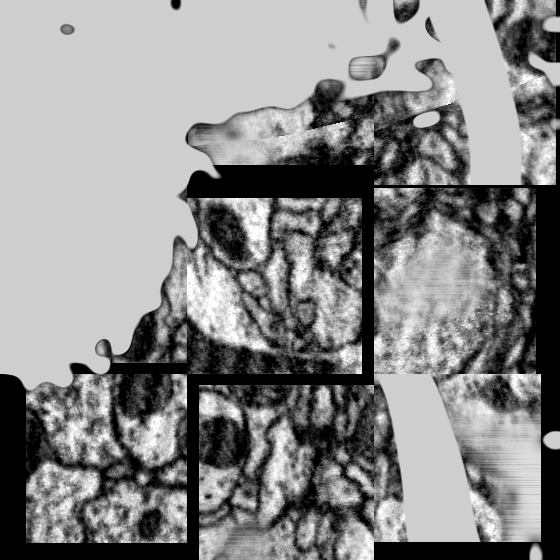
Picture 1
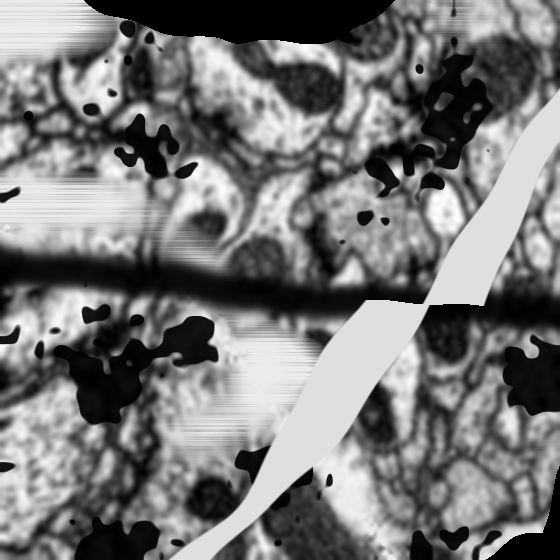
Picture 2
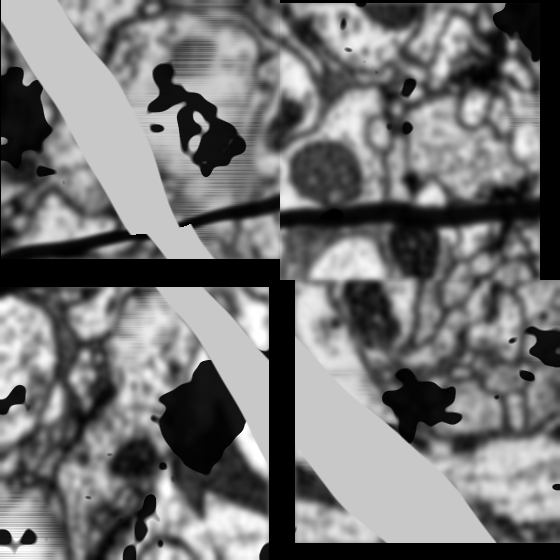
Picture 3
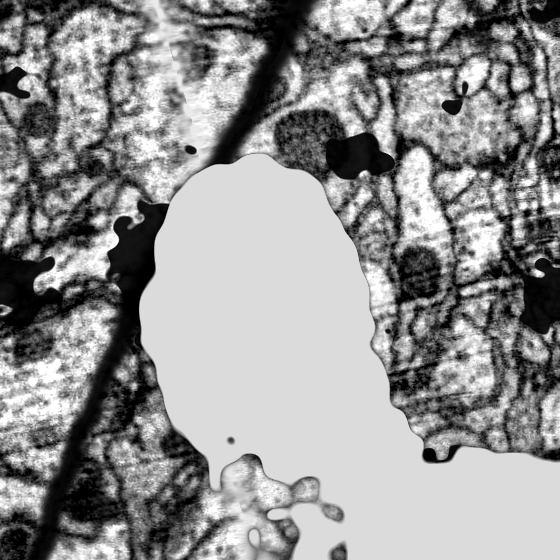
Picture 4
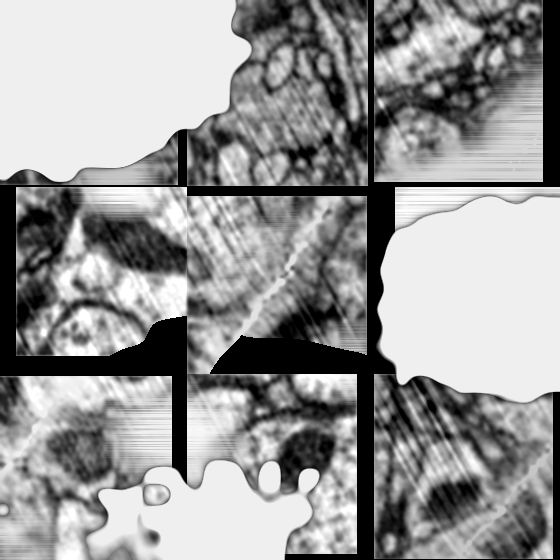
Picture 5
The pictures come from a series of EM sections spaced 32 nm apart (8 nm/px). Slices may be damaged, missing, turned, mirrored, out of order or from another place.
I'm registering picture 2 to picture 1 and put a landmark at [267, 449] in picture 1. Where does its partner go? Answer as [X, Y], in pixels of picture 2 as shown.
[361, 102]

